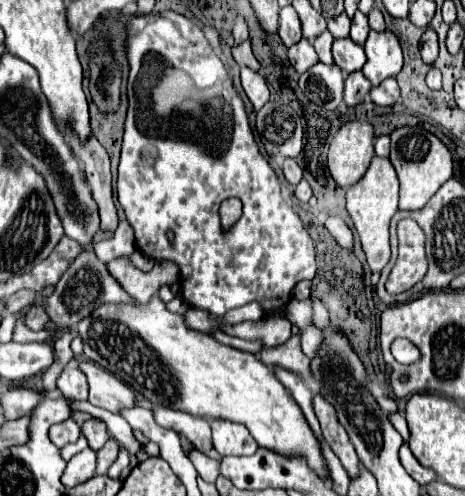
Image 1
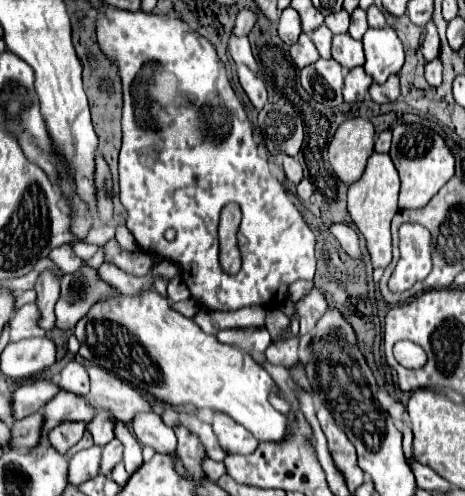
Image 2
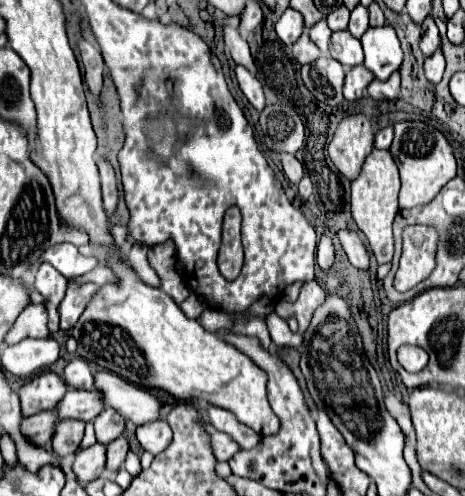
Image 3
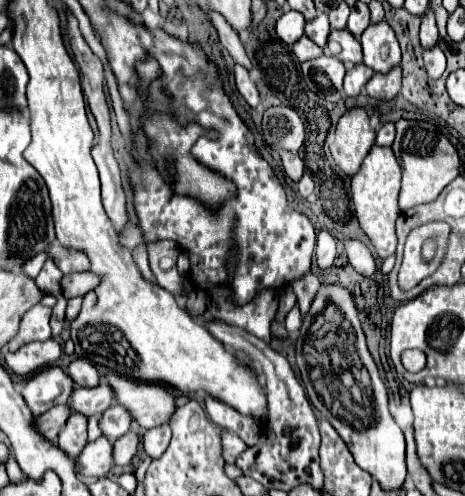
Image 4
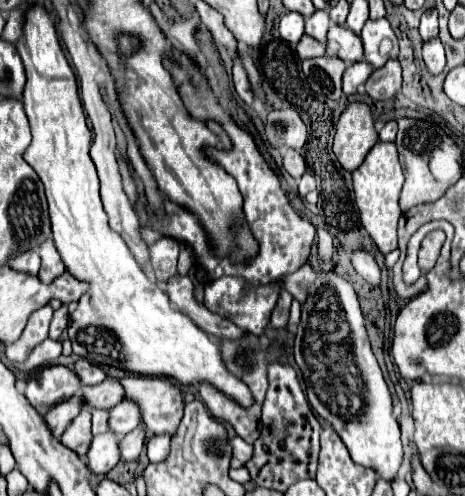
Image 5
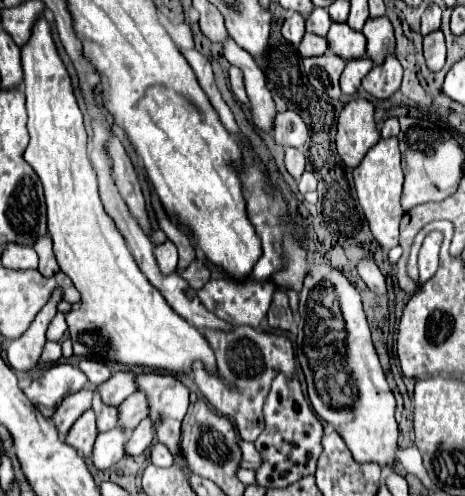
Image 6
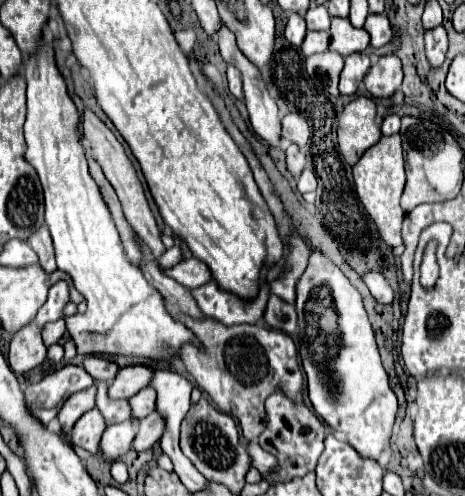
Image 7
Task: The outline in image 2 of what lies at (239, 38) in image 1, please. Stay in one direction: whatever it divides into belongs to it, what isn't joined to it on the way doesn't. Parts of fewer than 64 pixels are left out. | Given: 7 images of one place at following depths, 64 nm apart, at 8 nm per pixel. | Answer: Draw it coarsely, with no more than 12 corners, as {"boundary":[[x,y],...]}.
{"boundary":[[244,8],[237,14],[233,33],[247,36],[257,21],[257,11]]}

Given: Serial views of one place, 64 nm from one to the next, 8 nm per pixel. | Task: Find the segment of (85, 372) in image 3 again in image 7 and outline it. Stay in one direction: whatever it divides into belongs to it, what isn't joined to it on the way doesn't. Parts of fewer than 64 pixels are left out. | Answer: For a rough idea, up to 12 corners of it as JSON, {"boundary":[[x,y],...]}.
{"boundary":[[86,356],[82,366],[98,382],[114,380],[114,360]]}

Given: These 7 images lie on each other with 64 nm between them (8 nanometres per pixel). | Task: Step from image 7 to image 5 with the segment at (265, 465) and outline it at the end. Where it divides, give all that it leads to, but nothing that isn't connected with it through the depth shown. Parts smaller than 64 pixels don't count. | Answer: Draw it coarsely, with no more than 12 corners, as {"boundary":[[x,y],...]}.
{"boundary":[[240,436],[230,440],[232,466],[244,466],[252,458],[252,444]]}

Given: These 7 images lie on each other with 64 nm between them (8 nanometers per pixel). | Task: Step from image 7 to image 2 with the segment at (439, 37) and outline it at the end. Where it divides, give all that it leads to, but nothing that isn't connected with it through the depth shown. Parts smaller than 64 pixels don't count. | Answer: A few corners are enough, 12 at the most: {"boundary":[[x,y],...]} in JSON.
{"boundary":[[440,58],[426,64],[426,80],[430,86],[442,82]]}

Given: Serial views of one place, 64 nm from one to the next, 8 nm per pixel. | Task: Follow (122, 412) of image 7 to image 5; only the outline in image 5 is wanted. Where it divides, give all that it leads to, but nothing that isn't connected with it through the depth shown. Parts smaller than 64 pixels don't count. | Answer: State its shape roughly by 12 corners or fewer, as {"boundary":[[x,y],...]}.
{"boundary":[[92,408],[92,432],[108,430],[108,412]]}

